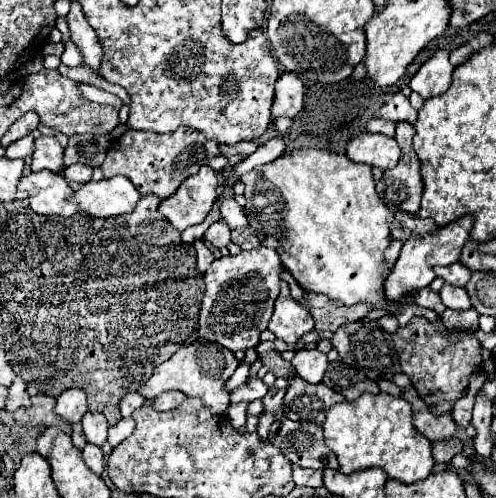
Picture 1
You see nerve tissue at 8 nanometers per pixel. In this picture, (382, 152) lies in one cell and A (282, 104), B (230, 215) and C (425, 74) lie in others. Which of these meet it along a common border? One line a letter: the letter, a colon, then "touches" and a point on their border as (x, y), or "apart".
A: apart
B: apart
C: apart

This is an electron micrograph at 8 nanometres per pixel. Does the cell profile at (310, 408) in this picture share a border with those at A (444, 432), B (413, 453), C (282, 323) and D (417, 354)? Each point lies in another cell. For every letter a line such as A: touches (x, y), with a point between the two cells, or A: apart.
A: apart
B: touches (328, 409)
C: apart
D: apart

